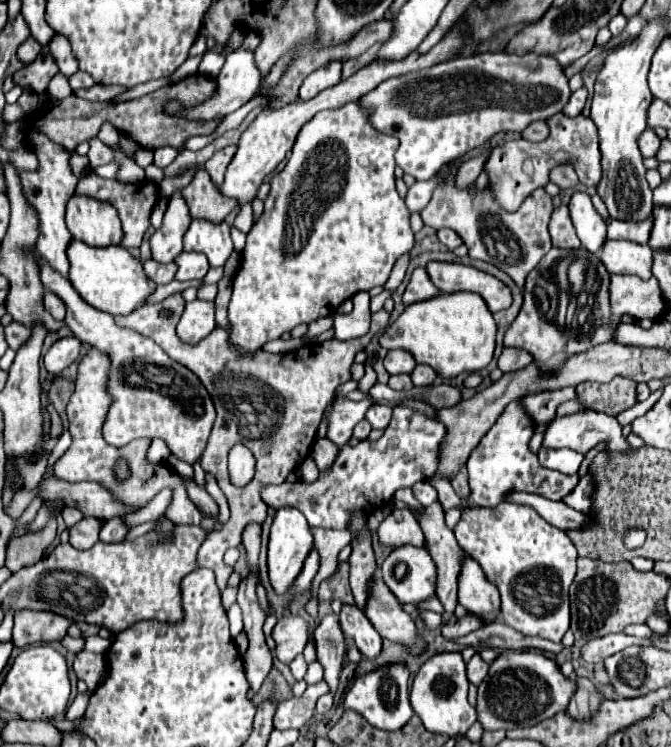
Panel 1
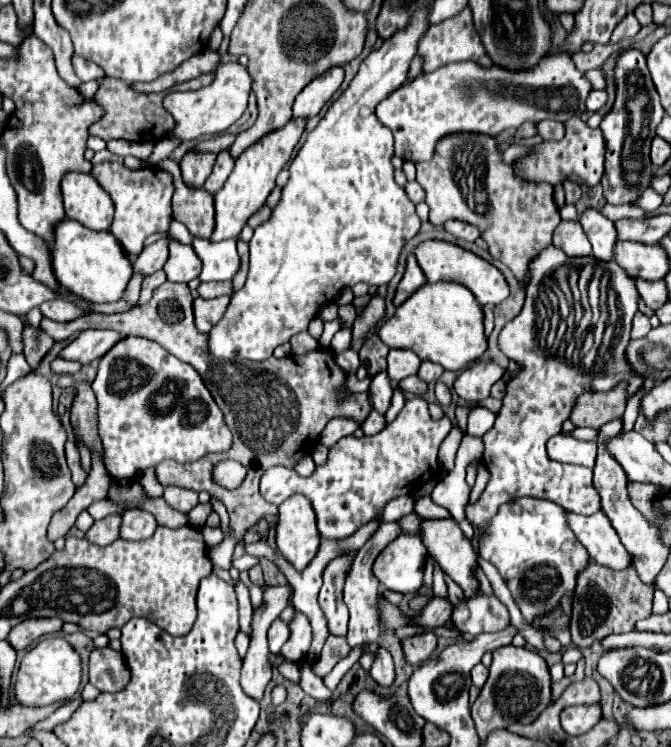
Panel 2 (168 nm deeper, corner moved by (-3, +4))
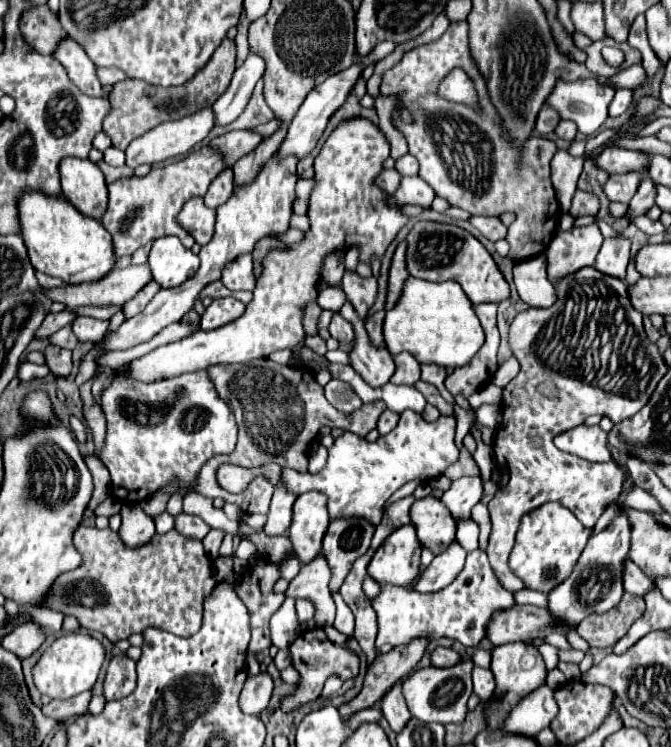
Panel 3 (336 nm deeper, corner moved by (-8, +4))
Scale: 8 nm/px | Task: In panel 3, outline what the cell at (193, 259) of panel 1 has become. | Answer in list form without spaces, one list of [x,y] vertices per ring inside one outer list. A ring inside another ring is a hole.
[[[161,237],[153,243],[147,263],[151,269],[151,279],[167,289],[189,279],[189,275],[193,275],[199,267],[199,257],[181,247],[177,237]]]

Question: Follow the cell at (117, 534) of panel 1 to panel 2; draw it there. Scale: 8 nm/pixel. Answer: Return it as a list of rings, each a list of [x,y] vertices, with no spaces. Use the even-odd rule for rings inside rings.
[[[128,509],[122,513],[120,539],[126,539],[126,541],[148,539],[156,527],[158,527],[158,523],[156,523],[156,519],[152,519],[150,513],[138,511],[138,509]]]

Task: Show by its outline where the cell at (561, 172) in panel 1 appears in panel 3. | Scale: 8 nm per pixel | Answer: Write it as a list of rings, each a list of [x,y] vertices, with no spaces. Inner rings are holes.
[[[577,191],[569,209],[569,215],[573,217],[581,217],[581,215],[597,215],[599,211],[599,199],[593,193],[585,193],[585,191]]]

